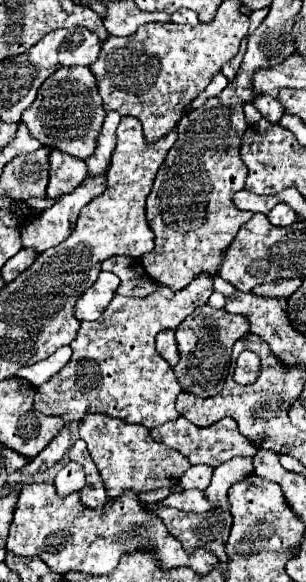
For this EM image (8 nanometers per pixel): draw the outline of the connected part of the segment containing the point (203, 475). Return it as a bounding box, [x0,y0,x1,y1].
[179,466,213,490]

